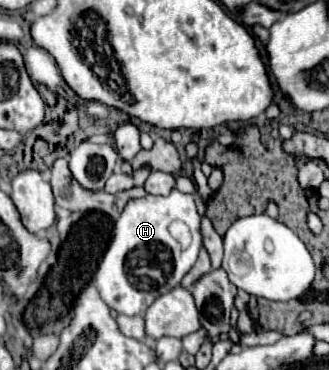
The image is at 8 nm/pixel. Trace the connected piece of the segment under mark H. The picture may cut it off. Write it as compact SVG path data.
M173 188L169 196L147 194L139 200L129 200L123 214L117 218L113 226L111 244L105 250L95 270L95 284L101 294L101 300L109 308L117 310L119 314L129 314L129 316L143 314L161 294L181 284L183 276L193 268L201 246L203 246L201 214L197 212L195 200L191 194L183 194L177 188Z

